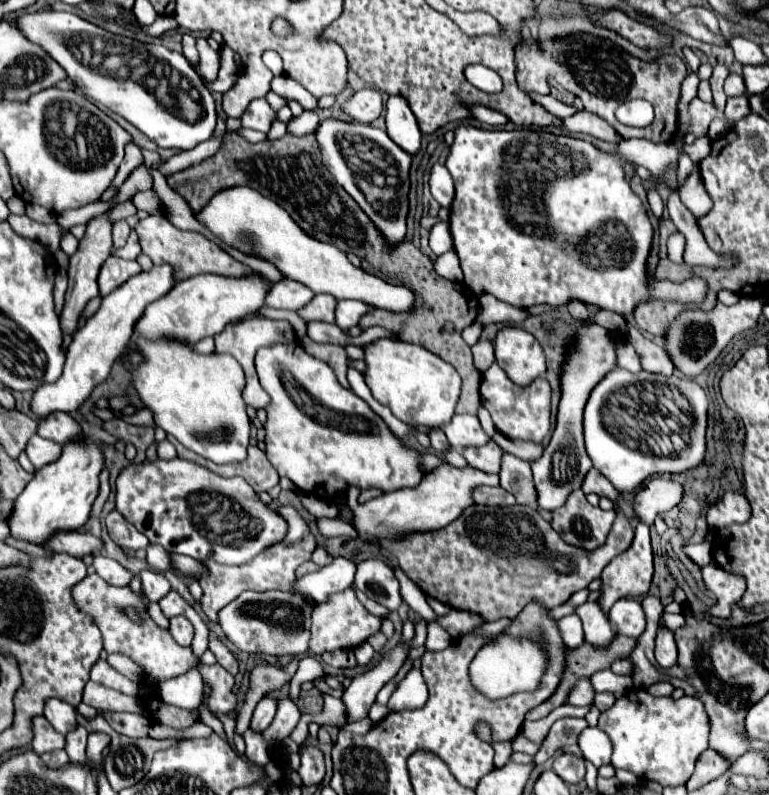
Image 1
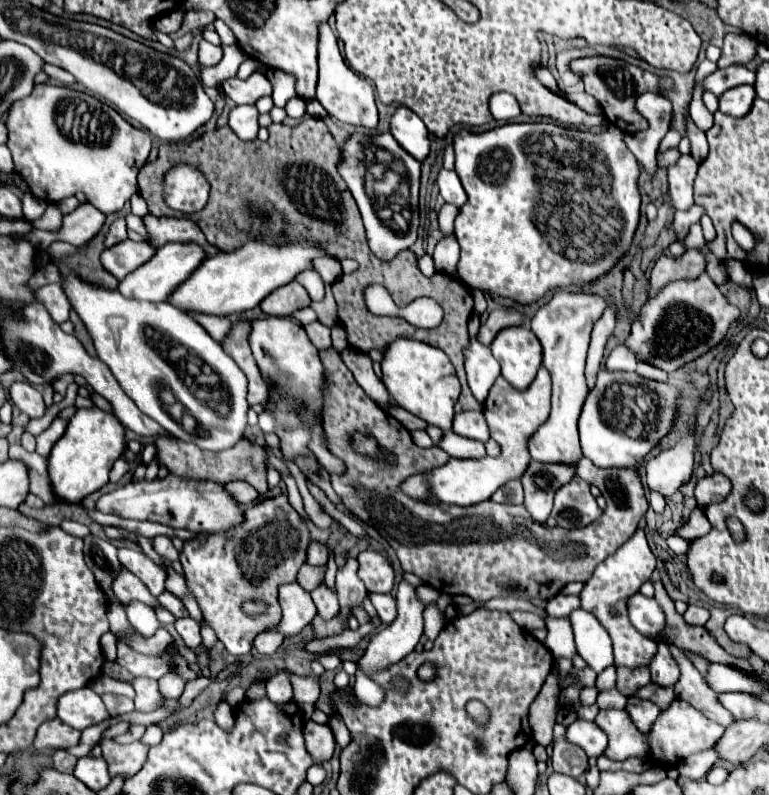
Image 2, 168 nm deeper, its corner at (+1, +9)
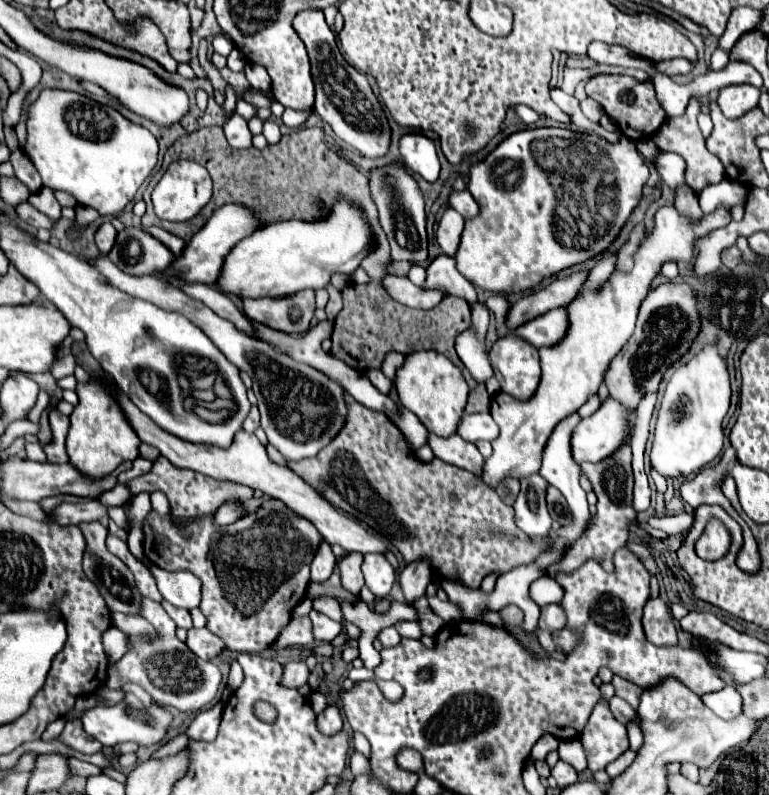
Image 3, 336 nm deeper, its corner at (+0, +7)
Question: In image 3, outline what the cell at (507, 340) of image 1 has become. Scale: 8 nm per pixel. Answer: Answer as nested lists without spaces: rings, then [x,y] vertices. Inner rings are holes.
[[[517,334],[501,336],[493,344],[489,360],[503,392],[517,400],[527,400],[535,394],[541,378],[541,368],[539,354],[533,344],[525,342]]]

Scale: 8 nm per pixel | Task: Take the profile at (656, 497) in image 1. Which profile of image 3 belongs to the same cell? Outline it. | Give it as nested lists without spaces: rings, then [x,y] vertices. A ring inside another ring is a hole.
[[[713,346],[703,348],[697,356],[693,356],[685,366],[675,370],[671,382],[667,384],[661,410],[659,410],[659,420],[655,428],[655,440],[651,448],[651,466],[665,478],[679,478],[679,476],[689,476],[693,470],[699,470],[713,462],[713,458],[721,452],[723,448],[723,428],[721,422],[729,410],[729,398],[731,398],[731,382],[727,374],[727,366],[723,356]]]

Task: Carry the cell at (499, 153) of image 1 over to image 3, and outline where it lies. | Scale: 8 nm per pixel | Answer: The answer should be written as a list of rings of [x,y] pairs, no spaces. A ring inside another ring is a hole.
[[[557,127],[513,132],[481,162],[469,168],[467,188],[479,204],[479,214],[465,220],[461,244],[455,254],[457,270],[475,286],[497,294],[531,290],[545,278],[605,252],[639,204],[647,178],[649,168],[629,138],[623,138],[619,144],[609,144],[597,134]]]

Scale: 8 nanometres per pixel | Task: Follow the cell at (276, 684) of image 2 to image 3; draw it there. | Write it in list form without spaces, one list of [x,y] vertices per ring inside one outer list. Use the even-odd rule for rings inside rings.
[[[289,662],[283,666],[283,676],[281,676],[281,686],[285,688],[295,688],[299,690],[301,686],[307,684],[309,678],[309,668],[305,666],[305,662]]]

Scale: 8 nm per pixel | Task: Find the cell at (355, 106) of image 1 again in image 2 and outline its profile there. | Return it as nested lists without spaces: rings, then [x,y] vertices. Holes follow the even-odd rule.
[[[324,22],[320,24],[320,36],[318,36],[318,86],[316,86],[316,100],[324,106],[324,110],[344,122],[344,124],[352,124],[352,126],[364,126],[370,130],[376,130],[378,126],[378,110],[376,110],[376,102],[374,102],[374,88],[372,84],[362,78],[360,74],[352,72],[338,48],[338,40],[334,36],[334,32],[330,30],[330,26]]]

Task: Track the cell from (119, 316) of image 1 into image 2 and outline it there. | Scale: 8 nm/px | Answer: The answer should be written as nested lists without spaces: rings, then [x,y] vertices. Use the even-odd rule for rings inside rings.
[[[170,242],[170,244],[164,244],[156,254],[154,258],[140,266],[138,270],[130,272],[130,276],[126,276],[124,280],[120,280],[118,284],[118,290],[128,296],[128,298],[134,298],[134,300],[148,300],[148,302],[164,302],[168,300],[168,296],[206,260],[206,252],[204,248],[200,248],[198,244],[192,244],[192,242]]]

